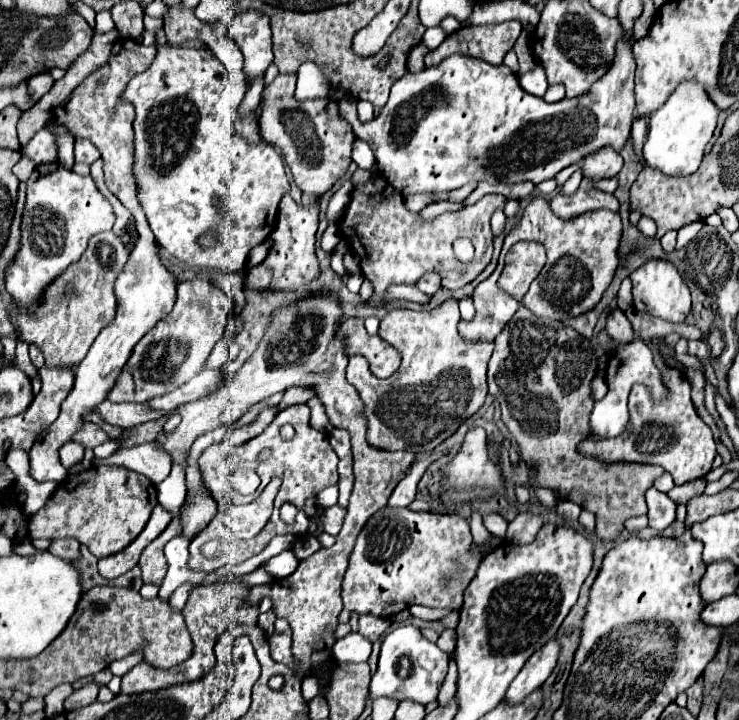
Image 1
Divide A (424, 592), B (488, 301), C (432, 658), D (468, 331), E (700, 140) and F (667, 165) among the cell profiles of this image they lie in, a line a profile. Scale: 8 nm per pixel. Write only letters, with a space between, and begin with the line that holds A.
A
B D
C
E F

